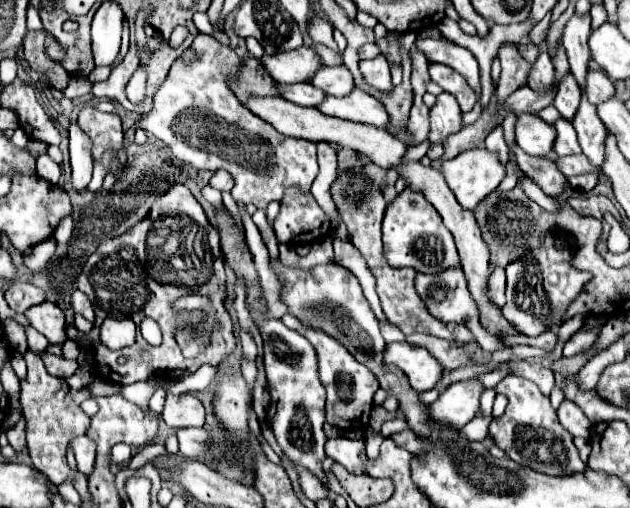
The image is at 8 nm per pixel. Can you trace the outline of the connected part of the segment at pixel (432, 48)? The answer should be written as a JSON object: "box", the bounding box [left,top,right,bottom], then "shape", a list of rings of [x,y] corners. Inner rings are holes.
{"box":[415,39,481,95],"shape":[[[417,39],[415,45],[425,53],[427,61],[453,67],[463,77],[467,77],[469,85],[477,91],[477,95],[481,93],[479,67],[477,67],[477,61],[471,51],[467,51],[465,47],[459,47],[455,43],[449,43],[447,39]]]}

